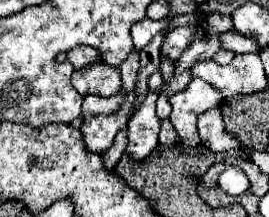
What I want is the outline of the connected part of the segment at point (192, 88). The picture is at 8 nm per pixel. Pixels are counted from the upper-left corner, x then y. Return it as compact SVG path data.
M194 77L186 91L180 91L172 95L170 99L172 111L170 111L170 123L174 125L178 137L182 139L184 145L196 147L200 145L200 135L196 129L196 117L212 107L220 107L222 95L214 85L208 81L202 81Z

